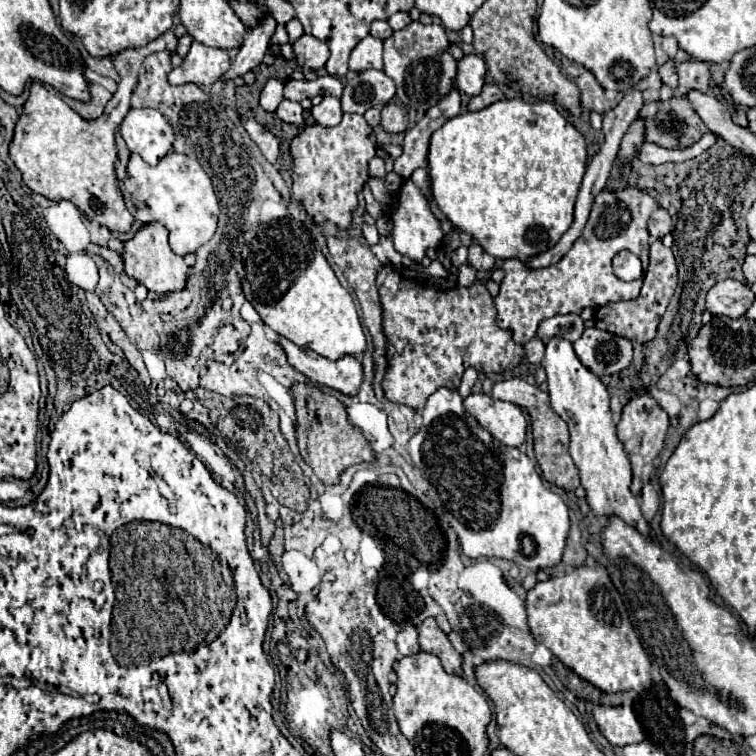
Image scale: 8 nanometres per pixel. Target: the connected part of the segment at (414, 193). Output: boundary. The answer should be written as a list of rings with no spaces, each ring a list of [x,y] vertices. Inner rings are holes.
[[[411,179],[405,181],[403,187],[401,187],[401,191],[397,193],[397,197],[395,197],[395,211],[391,211],[391,219],[395,223],[395,229],[391,233],[391,239],[393,239],[395,249],[403,257],[409,257],[413,261],[421,261],[425,257],[427,247],[435,249],[443,241],[443,231],[439,227],[439,221],[435,219],[435,215],[431,213],[427,201],[423,199],[419,187]]]

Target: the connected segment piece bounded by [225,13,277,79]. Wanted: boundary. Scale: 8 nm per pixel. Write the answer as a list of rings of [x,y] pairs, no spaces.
[[[265,13],[263,21],[247,33],[243,45],[239,47],[237,57],[231,63],[231,69],[225,73],[225,79],[243,77],[247,71],[261,65],[263,55],[265,55],[265,51],[269,47],[269,41],[271,41],[271,37],[275,33],[275,25],[277,25],[277,21],[269,13]]]

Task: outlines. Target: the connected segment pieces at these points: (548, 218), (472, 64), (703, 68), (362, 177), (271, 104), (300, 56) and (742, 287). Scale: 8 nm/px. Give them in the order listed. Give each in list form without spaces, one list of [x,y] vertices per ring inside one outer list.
[[[503,99],[503,101],[497,101],[481,111],[475,111],[475,113],[465,111],[453,119],[449,119],[441,129],[437,129],[431,135],[427,161],[429,161],[429,179],[431,179],[433,199],[435,199],[437,207],[445,213],[445,217],[453,223],[453,227],[457,231],[469,233],[493,257],[499,257],[499,259],[513,259],[515,257],[515,259],[527,263],[529,257],[537,257],[539,253],[551,249],[551,245],[555,245],[559,241],[559,237],[569,229],[569,225],[573,221],[575,193],[579,191],[579,181],[583,179],[585,165],[587,165],[587,149],[585,149],[583,135],[571,123],[567,123],[567,119],[555,109],[553,103],[549,103],[549,101],[529,103],[523,99]]]
[[[477,53],[463,55],[457,61],[455,83],[457,83],[457,89],[467,93],[469,97],[479,95],[483,85],[485,85],[485,61],[483,61],[483,57]]]
[[[683,61],[677,67],[679,73],[679,87],[675,95],[685,95],[687,89],[703,89],[709,91],[709,65],[703,61]]]
[[[345,113],[337,127],[305,127],[291,141],[293,159],[293,199],[303,205],[307,217],[317,225],[331,221],[339,229],[351,227],[351,215],[357,207],[357,193],[369,179],[369,161],[375,147],[369,141],[371,127],[361,115]]]
[[[269,79],[265,89],[261,91],[261,107],[265,111],[275,111],[283,101],[283,83],[279,79]]]
[[[303,35],[293,43],[293,51],[295,51],[295,59],[299,63],[299,67],[305,69],[313,69],[319,71],[325,67],[327,57],[329,57],[329,49],[323,41],[319,41],[317,37],[311,35]]]
[[[727,279],[717,283],[707,295],[707,311],[711,315],[741,317],[755,301],[755,295],[747,283]]]

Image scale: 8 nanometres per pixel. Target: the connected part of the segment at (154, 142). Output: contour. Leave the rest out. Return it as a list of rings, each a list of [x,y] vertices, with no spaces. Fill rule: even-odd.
[[[129,109],[119,125],[131,153],[139,153],[149,165],[157,165],[163,153],[171,151],[173,129],[169,121],[155,109]]]

